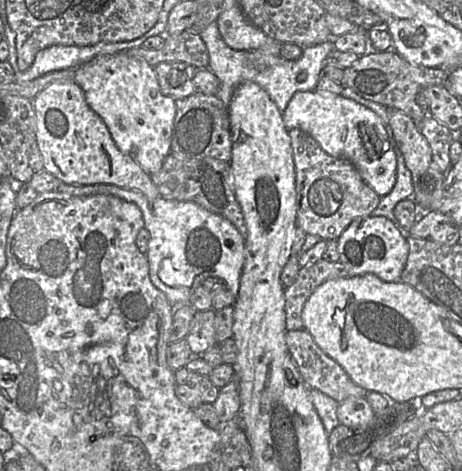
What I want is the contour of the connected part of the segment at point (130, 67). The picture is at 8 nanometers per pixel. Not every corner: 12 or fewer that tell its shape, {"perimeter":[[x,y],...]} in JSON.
{"perimeter":[[124,53],[74,82],[118,149],[149,175],[171,153],[176,104]]}

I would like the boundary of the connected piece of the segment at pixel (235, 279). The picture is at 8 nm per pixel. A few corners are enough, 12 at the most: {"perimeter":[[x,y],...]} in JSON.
{"perimeter":[[61,184],[71,196],[136,204],[150,279],[189,305],[209,277],[238,296],[245,238],[193,202],[115,185]]}

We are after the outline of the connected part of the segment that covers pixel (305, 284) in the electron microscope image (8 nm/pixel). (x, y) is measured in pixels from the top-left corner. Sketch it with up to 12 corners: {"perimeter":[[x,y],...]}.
{"perimeter":[[341,262],[301,268],[284,289],[287,331],[302,330],[302,312],[326,281],[349,276]]}

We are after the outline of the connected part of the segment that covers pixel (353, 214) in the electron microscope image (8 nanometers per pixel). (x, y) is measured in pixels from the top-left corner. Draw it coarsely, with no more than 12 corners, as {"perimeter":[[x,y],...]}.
{"perimeter":[[288,134],[297,226],[337,240],[381,197],[350,161]]}

